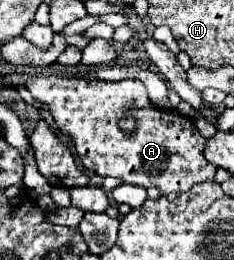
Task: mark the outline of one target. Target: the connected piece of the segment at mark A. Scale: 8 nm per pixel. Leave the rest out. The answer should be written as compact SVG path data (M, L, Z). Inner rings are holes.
M41 75L27 81L27 89L35 101L43 103L55 121L55 127L75 143L75 151L85 169L101 175L115 177L123 183L131 183L143 189L159 189L161 193L189 191L193 185L203 181L213 181L217 169L207 163L203 149L207 139L195 129L193 119L183 117L173 109L159 109L151 103L145 85L139 79L123 81L103 81L103 79L85 79L85 77L59 77L59 75ZM127 117L133 117L137 127L127 135L119 123Z

